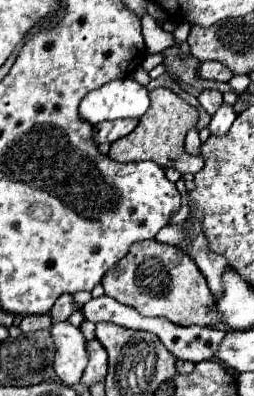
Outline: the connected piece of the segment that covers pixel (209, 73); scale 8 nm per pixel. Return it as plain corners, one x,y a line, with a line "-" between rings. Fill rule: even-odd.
205,61
199,67
199,77
203,79
215,79
215,81
229,81
233,77
233,73
229,73
229,69
225,69
225,65
221,65
219,61

